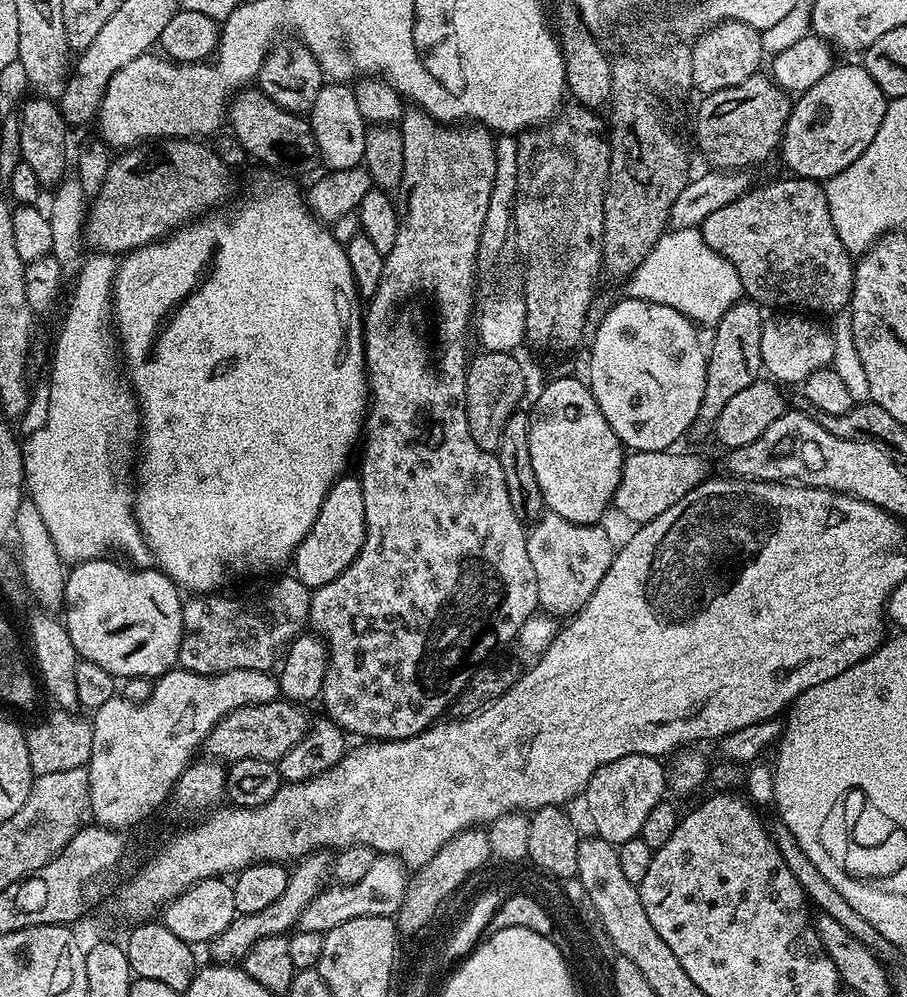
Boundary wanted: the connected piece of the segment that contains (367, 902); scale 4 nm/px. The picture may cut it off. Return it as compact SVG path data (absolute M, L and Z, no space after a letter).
M377 855L374 866L370 866L370 870L366 870L366 875L358 878L358 882L347 886L330 886L317 894L314 902L302 910L295 927L302 932L326 933L334 930L334 926L342 926L342 922L350 922L350 918L395 917L404 901L409 879L409 869L395 856Z

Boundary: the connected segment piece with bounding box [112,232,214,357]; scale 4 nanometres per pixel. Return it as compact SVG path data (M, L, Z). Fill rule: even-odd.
M186 233L172 234L154 244L135 248L119 261L116 283L112 288L112 311L114 320L116 318L114 328L120 331L121 338L136 356L143 357L153 347L170 313L191 292L196 291L206 269L211 265L214 255L213 237Z

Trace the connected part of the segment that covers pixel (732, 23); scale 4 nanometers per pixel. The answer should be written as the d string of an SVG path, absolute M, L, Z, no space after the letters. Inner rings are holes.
M724 20L713 25L708 31L701 31L696 44L691 45L693 58L693 82L691 87L700 91L700 94L709 96L718 90L730 90L730 86L738 86L746 82L746 78L757 75L761 71L760 63L766 60L764 37L761 29L750 26L737 20Z

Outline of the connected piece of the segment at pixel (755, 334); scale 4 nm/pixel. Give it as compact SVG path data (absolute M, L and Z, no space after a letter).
M742 298L722 316L714 326L712 348L707 349L706 390L702 398L700 415L696 417L695 431L704 432L715 425L722 406L734 398L734 394L746 390L756 380L761 379L764 367L762 360L762 332L766 321L761 305Z

